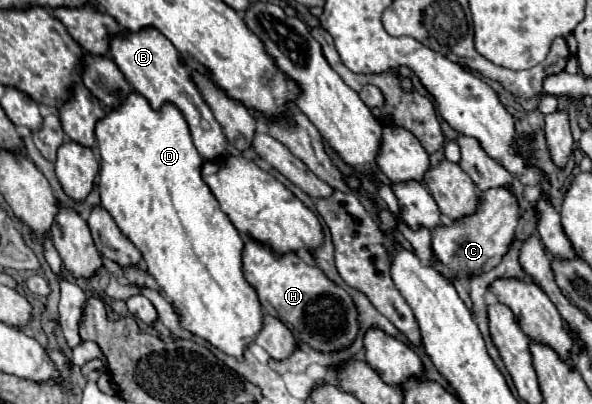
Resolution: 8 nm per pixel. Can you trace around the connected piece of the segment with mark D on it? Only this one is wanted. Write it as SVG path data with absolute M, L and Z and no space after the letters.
M134 91L122 107L108 111L108 115L96 123L96 141L102 157L98 181L102 207L114 217L120 231L142 253L146 271L172 301L182 327L192 335L202 337L222 353L242 361L244 351L256 341L264 327L264 307L242 271L244 239L228 215L220 209L214 193L202 179L204 159L192 143L186 119L170 103L160 111L150 109L148 101Z

